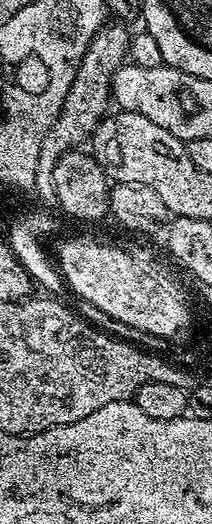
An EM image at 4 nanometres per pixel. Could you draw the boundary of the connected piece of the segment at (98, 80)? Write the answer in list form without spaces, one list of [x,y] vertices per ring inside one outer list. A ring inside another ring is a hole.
[[[105,23],[90,39],[90,47],[84,58],[80,60],[80,66],[76,69],[74,83],[70,83],[70,91],[66,91],[66,99],[62,103],[60,113],[54,119],[54,123],[46,131],[46,135],[40,144],[38,151],[38,169],[34,175],[34,193],[41,197],[41,202],[55,202],[54,195],[54,167],[62,155],[66,155],[74,148],[83,146],[96,132],[96,126],[104,120],[109,112],[110,90],[112,77],[125,64],[128,54],[130,33],[120,25]]]

